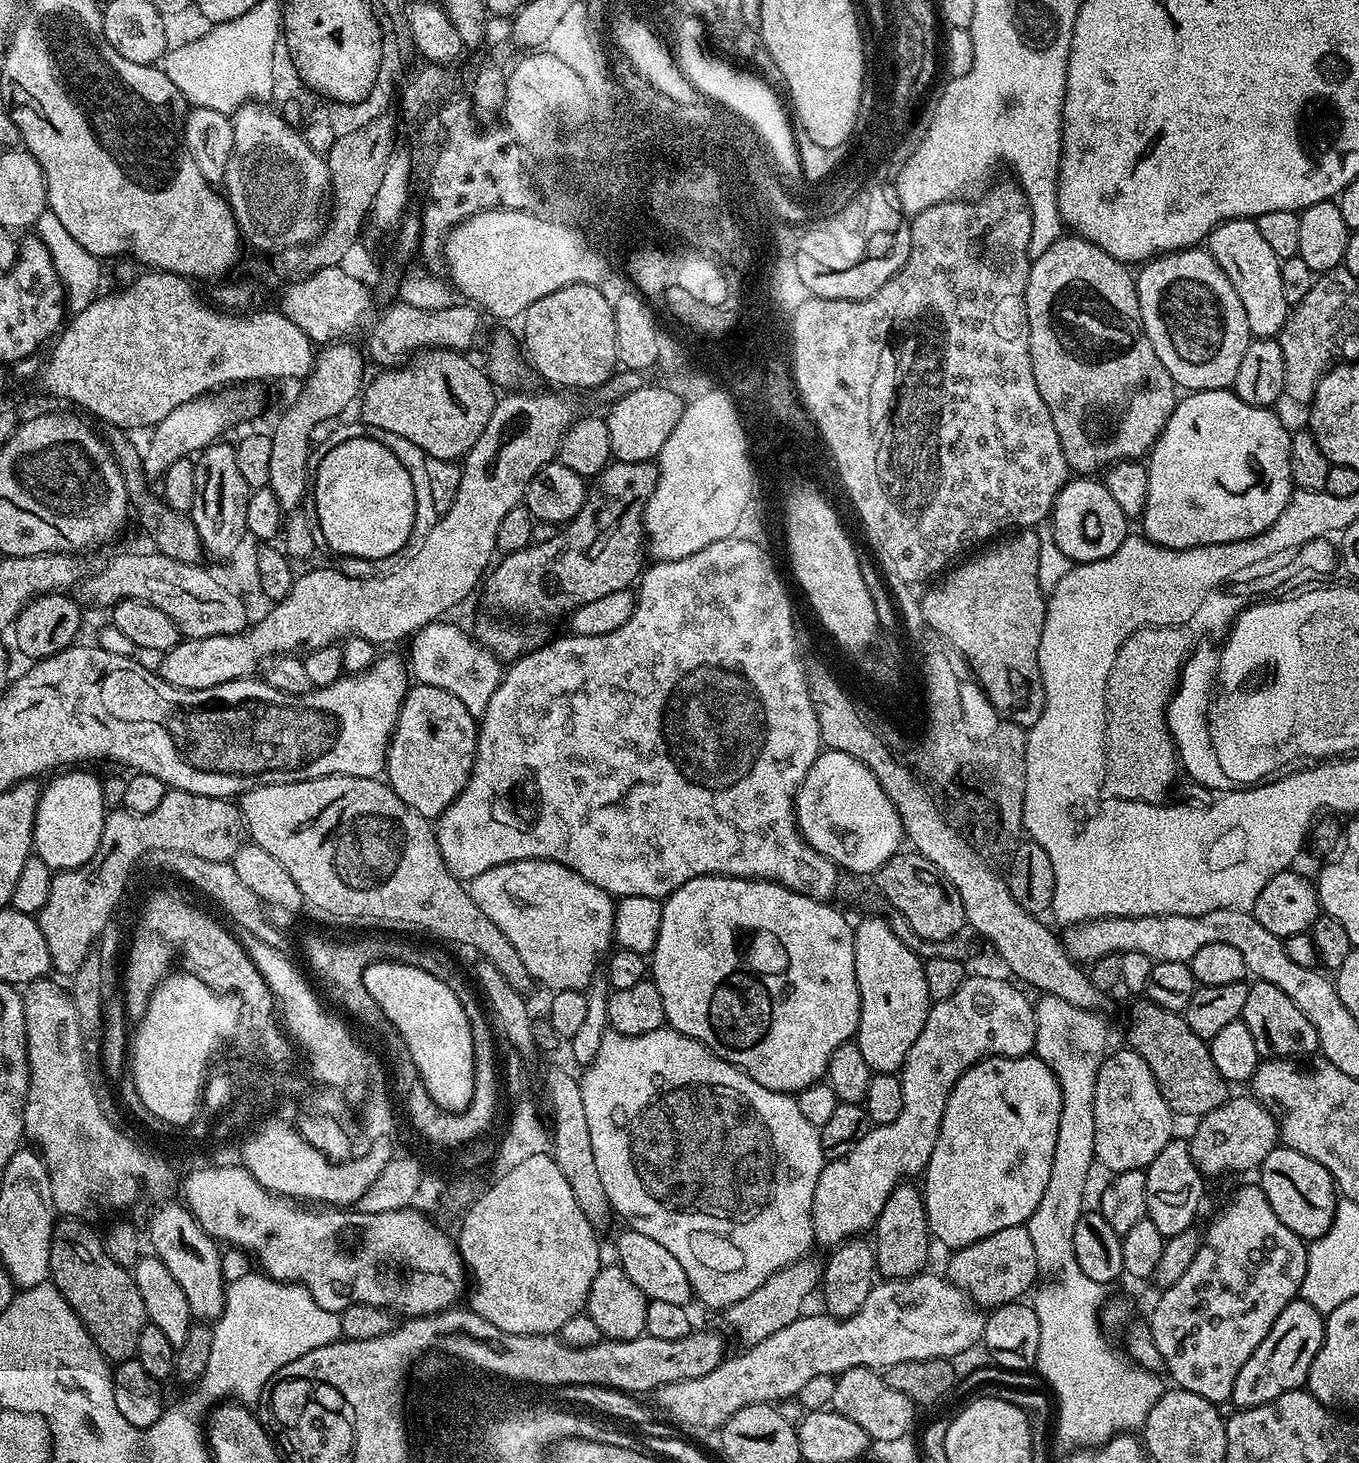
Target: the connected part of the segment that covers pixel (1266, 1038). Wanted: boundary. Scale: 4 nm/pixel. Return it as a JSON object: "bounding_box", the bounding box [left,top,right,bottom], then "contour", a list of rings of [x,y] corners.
{"bounding_box":[1242,980,1319,1058],"contour":[[[1256,980],[1248,984],[1242,1019],[1254,1038],[1254,1046],[1258,1046],[1261,1058],[1304,1058],[1300,1056],[1308,1056],[1319,1049],[1318,1034],[1314,1026],[1310,1026],[1310,1018],[1306,1018],[1306,1014],[1302,1014],[1302,1010],[1298,1010],[1298,1006],[1294,1006],[1294,1002],[1290,1002],[1290,998],[1282,994],[1282,990],[1278,990],[1278,986],[1270,986],[1270,982]]]}

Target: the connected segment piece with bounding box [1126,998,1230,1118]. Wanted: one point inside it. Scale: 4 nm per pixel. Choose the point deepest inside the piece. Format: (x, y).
(1180, 1061)

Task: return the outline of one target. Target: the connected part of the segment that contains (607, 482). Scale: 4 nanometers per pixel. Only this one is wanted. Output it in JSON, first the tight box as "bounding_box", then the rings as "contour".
{"bounding_box":[482,460,660,620],"contour":[[[651,460],[642,462],[609,462],[587,485],[582,510],[573,520],[559,529],[557,536],[541,544],[529,543],[527,548],[503,557],[487,573],[482,584],[484,596],[492,608],[505,608],[516,616],[533,616],[536,620],[552,620],[555,616],[567,617],[576,608],[595,602],[614,590],[631,589],[637,583],[646,560],[646,537],[644,534],[644,507],[660,477],[659,467]]]}

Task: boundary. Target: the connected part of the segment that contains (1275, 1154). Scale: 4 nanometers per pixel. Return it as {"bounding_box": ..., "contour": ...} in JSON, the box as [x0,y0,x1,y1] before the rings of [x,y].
{"bounding_box":[1258,1146,1338,1242],"contour":[[[1277,1146],[1258,1169],[1258,1183],[1266,1194],[1270,1206],[1274,1206],[1274,1214],[1282,1218],[1282,1222],[1294,1234],[1305,1242],[1322,1238],[1326,1230],[1334,1222],[1338,1189],[1331,1174],[1322,1165],[1314,1162],[1314,1158],[1306,1158],[1306,1154],[1298,1154],[1298,1150],[1290,1150]]]}

